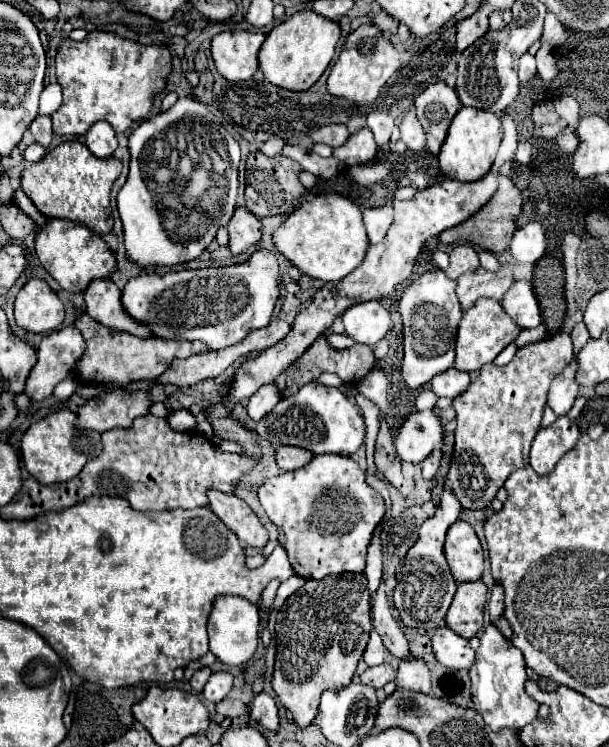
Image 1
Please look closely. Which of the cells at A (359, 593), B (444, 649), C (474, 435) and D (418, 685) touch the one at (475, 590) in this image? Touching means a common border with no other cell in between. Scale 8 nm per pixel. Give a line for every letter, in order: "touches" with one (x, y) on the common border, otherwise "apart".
A: apart
B: touches (456, 633)
C: apart
D: apart

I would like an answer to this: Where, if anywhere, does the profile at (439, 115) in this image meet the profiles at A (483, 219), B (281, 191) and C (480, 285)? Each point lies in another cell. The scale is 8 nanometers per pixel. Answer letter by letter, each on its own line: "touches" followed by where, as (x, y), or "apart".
A: apart
B: apart
C: apart

